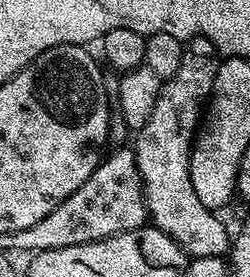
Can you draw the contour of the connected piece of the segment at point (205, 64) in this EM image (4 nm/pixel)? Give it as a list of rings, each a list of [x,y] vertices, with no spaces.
[[[183,55],[180,70],[176,70],[176,74],[172,74],[172,78],[163,83],[148,122],[142,128],[137,129],[138,145],[134,144],[132,148],[141,176],[142,194],[149,223],[164,234],[171,236],[183,252],[194,258],[200,256],[225,257],[232,243],[231,233],[226,233],[226,228],[222,225],[221,218],[218,217],[221,215],[215,209],[204,206],[204,202],[200,202],[190,177],[190,150],[200,127],[204,109],[210,99],[210,91],[214,85],[217,69],[218,64],[210,61],[206,56]]]

